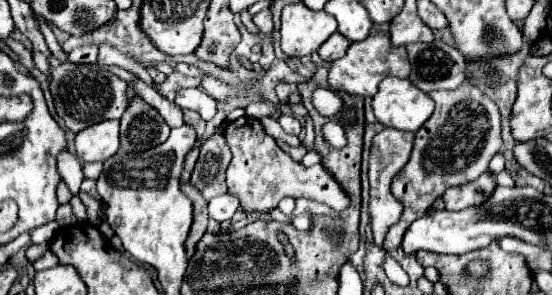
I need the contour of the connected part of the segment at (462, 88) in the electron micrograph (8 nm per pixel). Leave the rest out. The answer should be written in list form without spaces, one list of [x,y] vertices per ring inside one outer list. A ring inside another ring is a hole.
[[[464,82],[456,90],[436,90],[428,94],[436,102],[436,110],[418,130],[408,164],[394,176],[390,190],[402,202],[402,218],[388,230],[384,248],[394,250],[400,246],[406,228],[442,196],[450,186],[460,186],[476,180],[488,170],[492,156],[502,148],[502,128],[498,106],[476,86]]]

